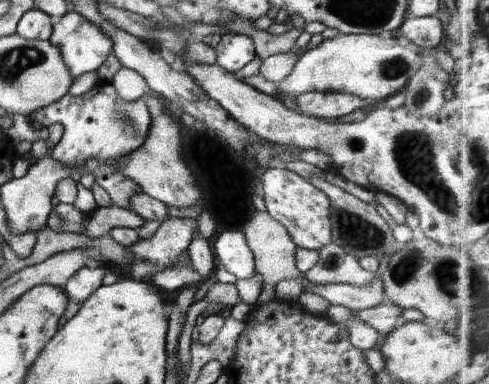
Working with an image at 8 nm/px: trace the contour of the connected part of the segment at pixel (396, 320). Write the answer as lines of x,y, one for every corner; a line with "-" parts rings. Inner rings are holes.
386,301
374,308
366,308
360,312
354,311
354,317
374,328
383,337
392,332
394,328
404,324
402,319
404,309

